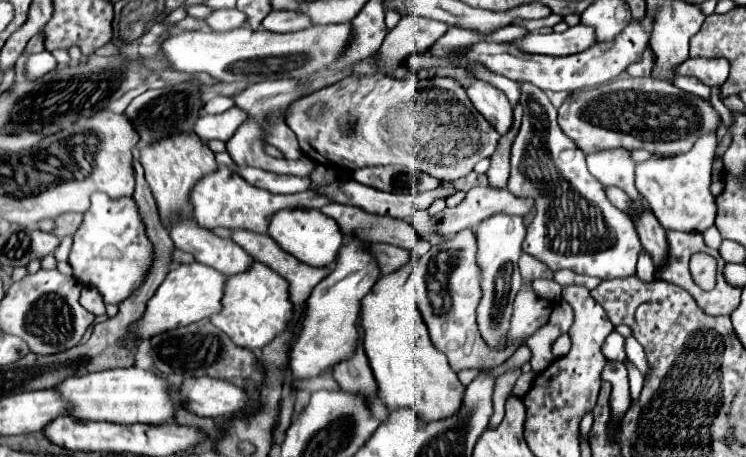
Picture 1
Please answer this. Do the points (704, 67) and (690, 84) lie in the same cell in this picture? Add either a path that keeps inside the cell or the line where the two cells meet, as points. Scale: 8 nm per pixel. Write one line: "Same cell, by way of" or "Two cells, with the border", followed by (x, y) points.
Two cells, with the border (675, 75), (695, 76), (697, 79), (699, 79), (699, 81), (701, 81), (701, 83), (704, 83), (705, 85), (708, 85), (710, 87)

